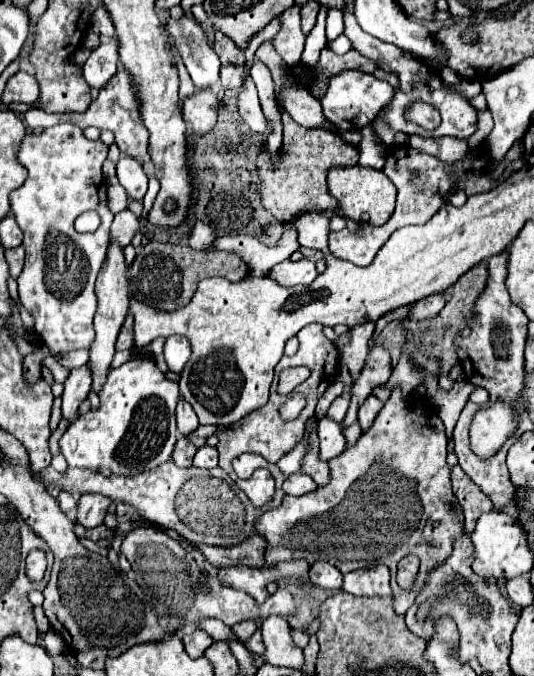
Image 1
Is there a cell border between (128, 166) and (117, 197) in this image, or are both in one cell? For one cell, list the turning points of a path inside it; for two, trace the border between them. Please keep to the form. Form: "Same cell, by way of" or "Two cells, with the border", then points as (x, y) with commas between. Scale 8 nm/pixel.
Two cells, with the border (116, 177), (119, 180), (119, 183), (122, 185), (122, 188), (126, 190), (126, 194), (128, 194), (128, 198), (130, 201)

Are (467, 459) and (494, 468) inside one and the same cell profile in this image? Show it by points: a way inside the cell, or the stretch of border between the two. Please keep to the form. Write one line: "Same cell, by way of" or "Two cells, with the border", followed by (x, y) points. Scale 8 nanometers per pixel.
Same cell, by way of (481, 467)

